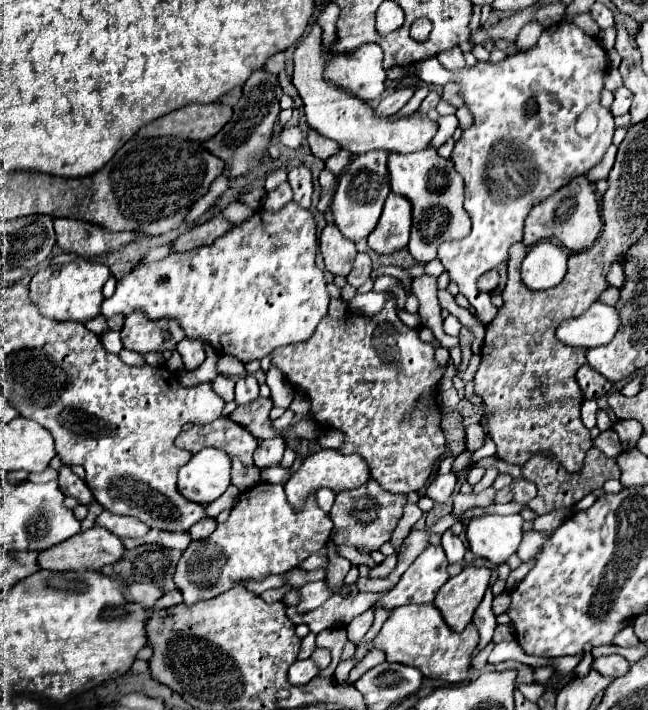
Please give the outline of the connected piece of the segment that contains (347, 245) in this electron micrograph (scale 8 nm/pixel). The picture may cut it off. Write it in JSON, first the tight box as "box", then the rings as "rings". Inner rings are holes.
{"box":[319,224,355,276],"rings":[[[327,224],[319,236],[319,248],[323,248],[325,268],[335,276],[347,276],[355,260],[355,244],[347,240],[335,224]]]}

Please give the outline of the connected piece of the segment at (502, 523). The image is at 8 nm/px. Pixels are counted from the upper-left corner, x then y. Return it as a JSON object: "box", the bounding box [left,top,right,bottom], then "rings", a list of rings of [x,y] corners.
{"box":[467,514,523,566],"rings":[[[483,514],[467,524],[467,542],[475,556],[501,566],[521,544],[523,518],[519,514]]]}

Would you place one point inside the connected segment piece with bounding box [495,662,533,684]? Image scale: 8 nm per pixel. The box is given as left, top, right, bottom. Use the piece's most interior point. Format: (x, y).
(524, 674)

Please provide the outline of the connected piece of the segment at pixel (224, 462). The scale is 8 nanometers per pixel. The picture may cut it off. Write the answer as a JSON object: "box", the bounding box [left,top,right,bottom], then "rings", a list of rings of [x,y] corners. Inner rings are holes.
{"box":[179,448,231,504],"rings":[[[203,448],[179,470],[179,492],[199,504],[217,500],[231,484],[231,460],[217,448]]]}

